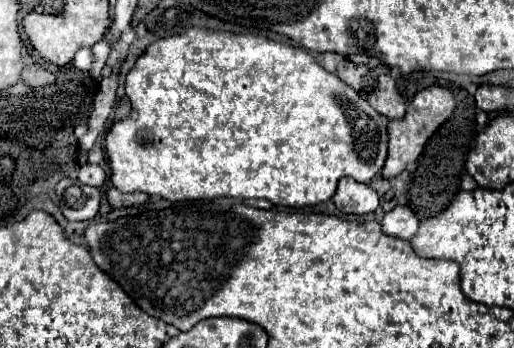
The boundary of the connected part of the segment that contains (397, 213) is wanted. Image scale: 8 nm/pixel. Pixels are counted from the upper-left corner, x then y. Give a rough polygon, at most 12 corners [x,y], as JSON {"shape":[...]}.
{"shape":[[408,206],[386,212],[388,236],[412,240],[420,222]]}

